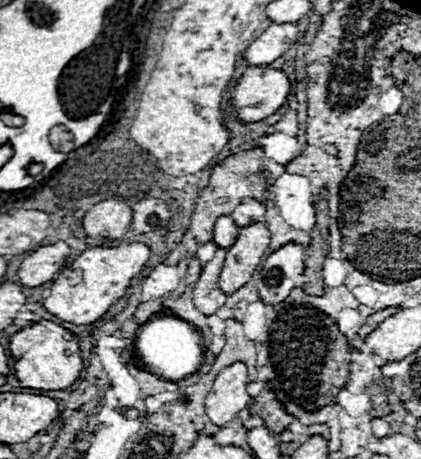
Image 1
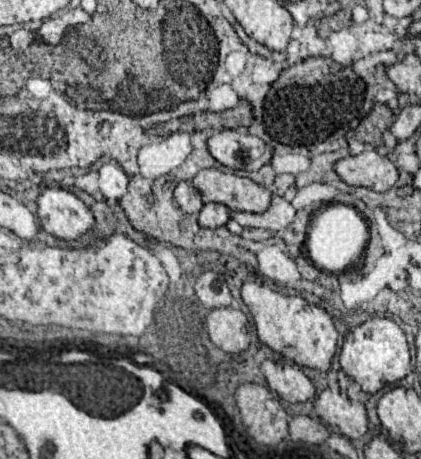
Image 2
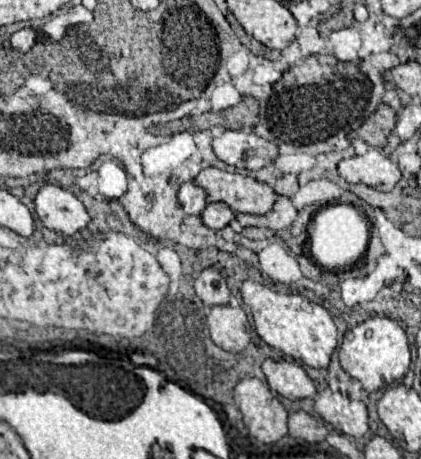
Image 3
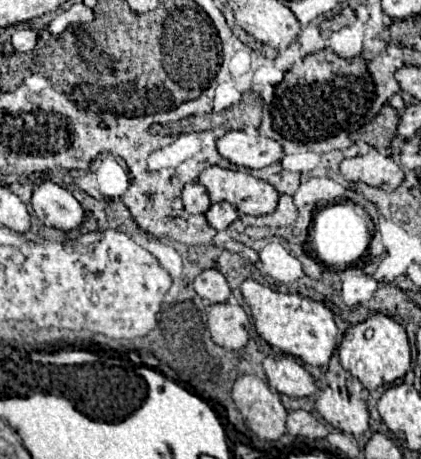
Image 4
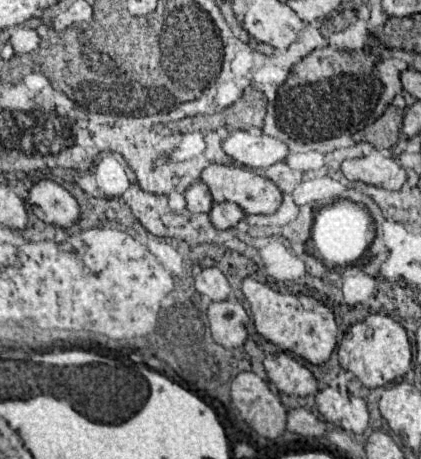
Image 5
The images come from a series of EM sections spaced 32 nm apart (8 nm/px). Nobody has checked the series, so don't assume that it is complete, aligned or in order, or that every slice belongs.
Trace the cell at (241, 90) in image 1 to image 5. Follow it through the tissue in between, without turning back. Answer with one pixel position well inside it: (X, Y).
(49, 201)

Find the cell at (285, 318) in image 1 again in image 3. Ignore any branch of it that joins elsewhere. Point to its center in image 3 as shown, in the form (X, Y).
(316, 98)

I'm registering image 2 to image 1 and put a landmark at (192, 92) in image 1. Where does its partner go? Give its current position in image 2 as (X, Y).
(82, 283)

